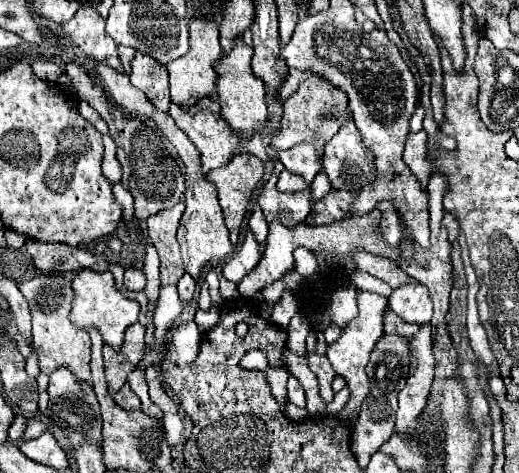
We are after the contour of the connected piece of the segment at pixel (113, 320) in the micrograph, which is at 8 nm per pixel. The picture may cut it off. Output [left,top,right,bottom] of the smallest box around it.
[71,269,139,351]

